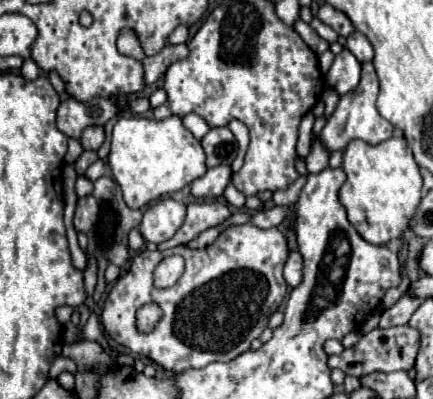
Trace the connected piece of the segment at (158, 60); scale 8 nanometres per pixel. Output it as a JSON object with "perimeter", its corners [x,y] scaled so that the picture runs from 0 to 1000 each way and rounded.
{"perimeter":[[[383,113],[370,133],[360,133],[351,143],[328,143],[323,158],[333,168],[333,203],[342,213],[360,208],[402,153],[416,153],[425,143],[434,143],[430,113]]]}

